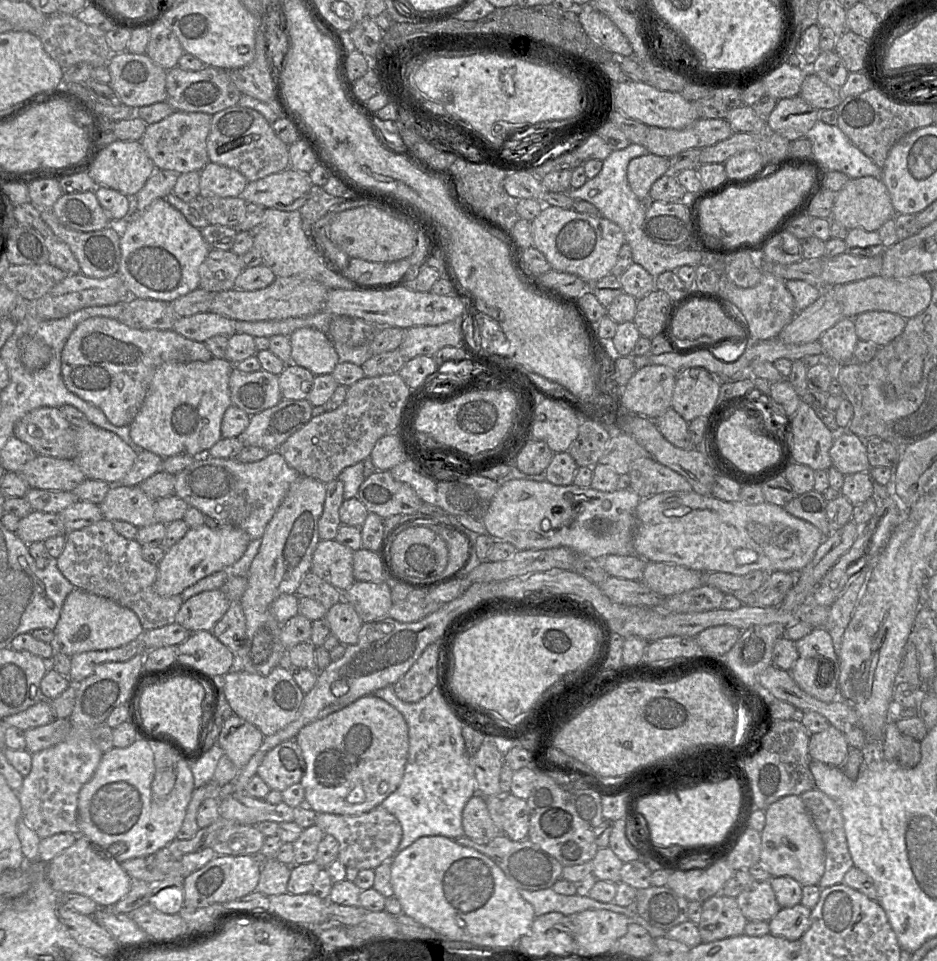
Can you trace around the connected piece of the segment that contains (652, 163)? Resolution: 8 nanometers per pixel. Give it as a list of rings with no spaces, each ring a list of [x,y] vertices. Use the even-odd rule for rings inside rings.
[[[652,153],[634,157],[627,167],[627,179],[639,199],[649,194],[654,182],[669,173],[669,158]]]

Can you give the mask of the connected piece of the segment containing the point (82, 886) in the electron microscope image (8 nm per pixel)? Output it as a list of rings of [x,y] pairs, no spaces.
[[[77,835],[77,840],[72,846],[47,863],[47,877],[57,893],[82,894],[94,900],[100,907],[120,901],[134,883],[117,860],[108,856],[101,848],[96,848],[83,835]]]

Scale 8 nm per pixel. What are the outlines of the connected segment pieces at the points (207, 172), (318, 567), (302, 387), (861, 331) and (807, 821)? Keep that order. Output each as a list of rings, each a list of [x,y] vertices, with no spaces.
[[[209,161],[200,171],[199,197],[239,197],[247,183],[239,171]]]
[[[320,540],[312,557],[310,571],[339,591],[346,591],[355,582],[353,553],[336,540]]]
[[[294,363],[286,365],[278,375],[282,398],[291,400],[306,399],[313,385],[315,375]]]
[[[867,311],[857,315],[854,325],[858,339],[884,346],[902,334],[906,319],[887,311]]]
[[[788,795],[773,802],[765,810],[765,818],[765,826],[761,832],[760,862],[768,866],[771,876],[789,876],[802,887],[818,885],[825,870],[824,844],[800,796]]]

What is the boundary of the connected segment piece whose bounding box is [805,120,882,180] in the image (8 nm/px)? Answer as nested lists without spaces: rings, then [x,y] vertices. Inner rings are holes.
[[[818,120],[805,137],[812,146],[809,161],[819,171],[838,171],[850,179],[872,176],[881,180],[882,169],[860,151],[837,125]]]

